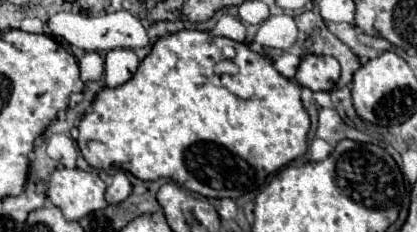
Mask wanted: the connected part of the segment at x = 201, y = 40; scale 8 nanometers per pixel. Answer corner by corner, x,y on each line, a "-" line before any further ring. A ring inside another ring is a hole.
179,30
163,36
139,64
129,82
113,90
103,88
93,110
81,118
77,144
89,166
99,170
121,168
139,180
171,178
183,188
205,198
233,198
259,190
267,176
303,156
307,150
309,114
301,102
301,86
281,76
273,60
253,52
247,44
201,30
-
223,46
235,48
237,74
217,74
215,64
223,60

